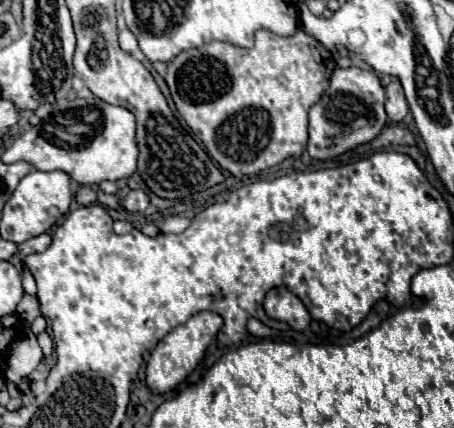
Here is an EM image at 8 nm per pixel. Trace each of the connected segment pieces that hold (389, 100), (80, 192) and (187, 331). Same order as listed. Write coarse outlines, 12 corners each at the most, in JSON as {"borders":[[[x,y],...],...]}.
{"borders":[[[396,78],[386,86],[386,114],[402,122],[408,104]],[[80,186],[74,198],[80,206],[96,204],[96,190]],[[198,312],[150,354],[146,386],[174,390],[198,366],[222,318]]]}

